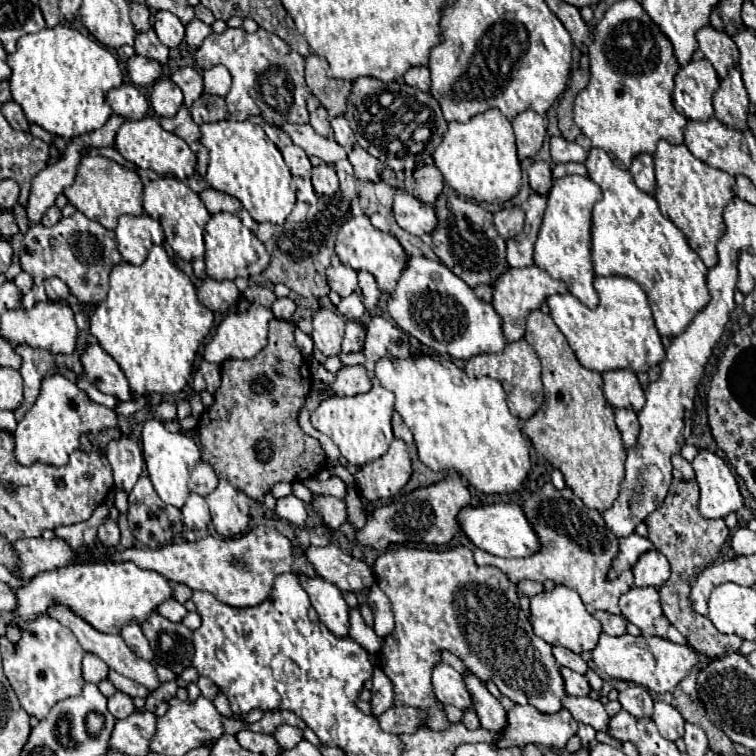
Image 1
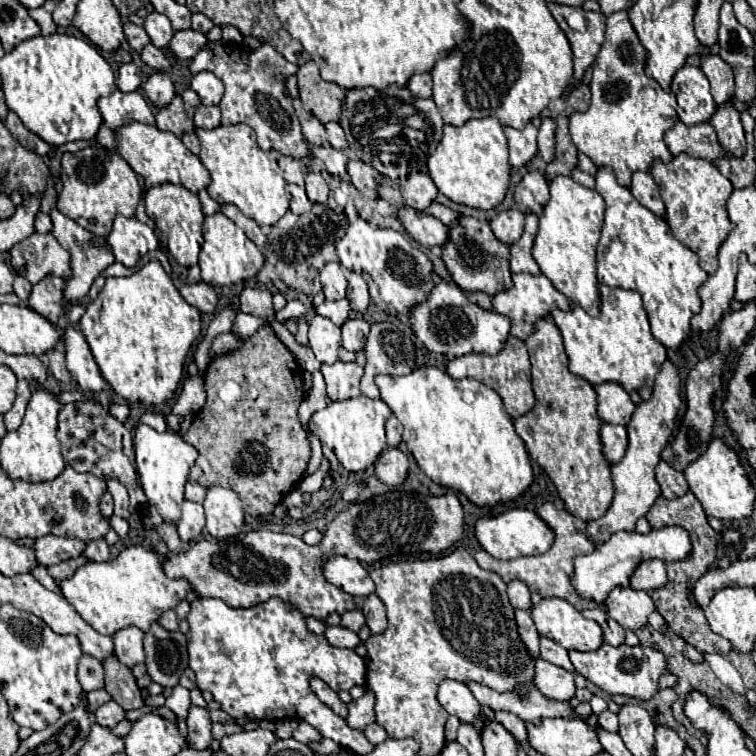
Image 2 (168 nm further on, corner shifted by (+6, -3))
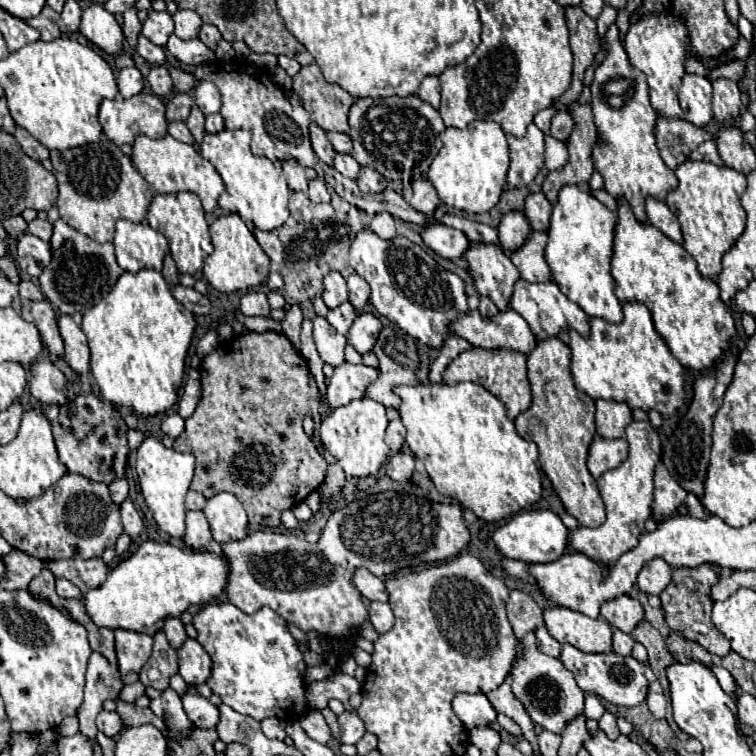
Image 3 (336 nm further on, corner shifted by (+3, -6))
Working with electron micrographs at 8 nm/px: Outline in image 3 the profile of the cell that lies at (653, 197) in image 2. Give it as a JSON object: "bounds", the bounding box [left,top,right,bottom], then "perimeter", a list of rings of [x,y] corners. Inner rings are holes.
{"bounds":[645,197,683,245],"perimeter":[[[647,197],[645,207],[647,207],[649,223],[653,227],[657,227],[663,235],[667,235],[671,241],[681,245],[683,243],[683,235],[681,235],[681,229],[679,229],[679,221],[675,219],[675,215],[671,215],[669,207],[663,201],[657,201],[653,197]]]}

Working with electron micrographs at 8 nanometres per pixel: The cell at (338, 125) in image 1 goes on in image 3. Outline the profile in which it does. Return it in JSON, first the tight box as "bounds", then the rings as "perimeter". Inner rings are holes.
{"bounds":[327,131,353,153],"perimeter":[[[331,131],[331,133],[327,133],[327,137],[329,137],[329,141],[331,141],[331,145],[333,145],[333,149],[337,153],[351,153],[353,145],[351,145],[351,139],[349,139],[347,133],[335,133],[335,131]]]}

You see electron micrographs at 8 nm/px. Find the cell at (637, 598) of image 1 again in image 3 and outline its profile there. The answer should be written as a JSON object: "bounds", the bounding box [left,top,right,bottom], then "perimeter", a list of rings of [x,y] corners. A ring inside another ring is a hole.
{"bounds":[601,595,645,633],"perimeter":[[[621,595],[613,601],[607,601],[601,607],[601,617],[611,627],[615,627],[623,633],[631,633],[637,627],[637,623],[643,619],[643,615],[645,615],[643,605],[629,595]]]}

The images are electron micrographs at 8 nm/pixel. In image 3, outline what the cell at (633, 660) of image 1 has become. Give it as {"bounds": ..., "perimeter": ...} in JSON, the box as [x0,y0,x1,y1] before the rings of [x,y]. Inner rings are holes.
{"bounds":[559,645,647,707],"perimeter":[[[563,645],[559,659],[575,675],[577,685],[585,693],[593,693],[613,705],[623,705],[623,707],[633,707],[645,701],[645,695],[647,695],[645,665],[641,665],[635,657],[621,657],[615,653],[587,655],[573,645]]]}

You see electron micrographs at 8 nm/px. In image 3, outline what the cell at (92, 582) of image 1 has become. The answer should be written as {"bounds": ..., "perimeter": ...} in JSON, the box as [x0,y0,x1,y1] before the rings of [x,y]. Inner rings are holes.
{"bounds":[85,541,229,635],"perimeter":[[[145,541],[139,545],[139,549],[125,561],[121,561],[115,569],[109,571],[105,583],[97,589],[91,589],[85,599],[87,613],[91,615],[93,623],[97,627],[109,627],[109,629],[129,629],[137,633],[155,635],[163,629],[165,617],[181,617],[183,611],[187,611],[191,605],[205,605],[211,599],[219,597],[227,587],[229,577],[229,561],[223,553],[187,553],[175,545],[161,545],[155,541]]]}

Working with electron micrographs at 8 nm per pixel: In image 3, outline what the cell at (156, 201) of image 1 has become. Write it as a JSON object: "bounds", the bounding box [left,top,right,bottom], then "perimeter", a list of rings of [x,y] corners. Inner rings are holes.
{"bounds":[147,193,213,273],"perimeter":[[[175,193],[175,195],[155,195],[147,213],[147,223],[151,229],[163,233],[169,239],[171,257],[179,267],[179,273],[199,273],[203,259],[213,252],[209,235],[209,225],[205,221],[205,211],[195,193]]]}

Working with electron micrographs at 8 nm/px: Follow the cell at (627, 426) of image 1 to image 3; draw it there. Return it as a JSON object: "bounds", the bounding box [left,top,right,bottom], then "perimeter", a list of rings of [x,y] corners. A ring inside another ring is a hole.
{"bounds":[587,437,627,479],"perimeter":[[[595,437],[589,445],[587,469],[589,473],[599,479],[605,471],[615,469],[627,459],[627,441],[625,439],[603,439]]]}

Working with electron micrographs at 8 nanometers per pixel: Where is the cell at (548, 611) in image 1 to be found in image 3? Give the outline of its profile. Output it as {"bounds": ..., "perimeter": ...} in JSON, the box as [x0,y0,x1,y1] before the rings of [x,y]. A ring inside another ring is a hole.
{"bounds":[545,607,613,653],"perimeter":[[[567,607],[545,609],[545,627],[559,643],[571,643],[583,653],[611,653],[613,631],[601,617],[591,619]]]}

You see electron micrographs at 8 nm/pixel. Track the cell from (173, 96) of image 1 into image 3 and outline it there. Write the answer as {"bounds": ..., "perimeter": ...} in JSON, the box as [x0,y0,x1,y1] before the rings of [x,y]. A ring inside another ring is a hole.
{"bounds":[147,65,173,99],"perimeter":[[[163,65],[151,67],[151,71],[147,75],[147,81],[149,81],[149,85],[151,85],[151,89],[153,89],[155,95],[159,95],[163,99],[171,95],[171,89],[173,89],[171,75],[169,75],[169,71]]]}

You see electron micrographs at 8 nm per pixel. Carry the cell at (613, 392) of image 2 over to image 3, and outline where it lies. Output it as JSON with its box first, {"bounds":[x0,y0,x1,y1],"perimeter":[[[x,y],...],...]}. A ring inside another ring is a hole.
{"bounds":[595,401,631,439],"perimeter":[[[597,401],[597,413],[595,413],[595,423],[597,423],[597,435],[605,439],[623,439],[625,437],[625,427],[631,423],[631,409],[627,403],[617,403],[617,401]]]}

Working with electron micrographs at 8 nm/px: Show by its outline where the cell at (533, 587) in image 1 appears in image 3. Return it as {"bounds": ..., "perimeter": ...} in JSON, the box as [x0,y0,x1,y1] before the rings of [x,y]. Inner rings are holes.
{"bounds":[507,591,543,639],"perimeter":[[[511,591],[511,597],[507,601],[507,619],[513,627],[515,637],[521,639],[525,633],[535,631],[543,625],[543,611],[527,593]]]}

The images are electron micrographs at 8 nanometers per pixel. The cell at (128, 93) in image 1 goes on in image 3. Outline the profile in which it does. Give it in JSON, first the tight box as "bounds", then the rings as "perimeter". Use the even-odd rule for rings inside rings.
{"bounds":[99,93,167,145],"perimeter":[[[139,93],[131,99],[115,97],[111,101],[103,101],[99,107],[99,123],[103,133],[117,145],[131,145],[137,135],[147,135],[153,139],[163,139],[167,135],[167,119],[165,119],[165,103],[161,97],[151,93]]]}

